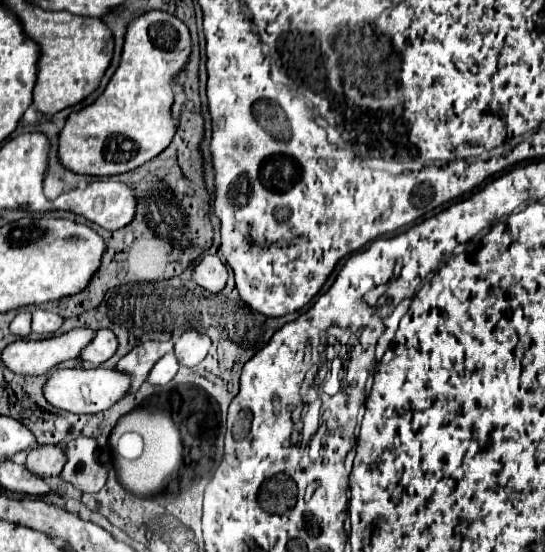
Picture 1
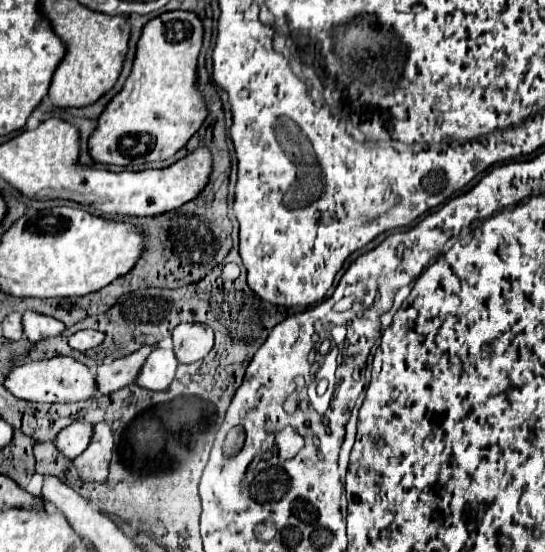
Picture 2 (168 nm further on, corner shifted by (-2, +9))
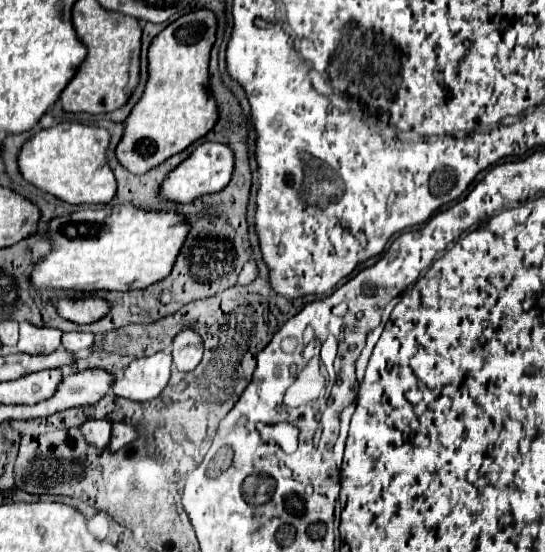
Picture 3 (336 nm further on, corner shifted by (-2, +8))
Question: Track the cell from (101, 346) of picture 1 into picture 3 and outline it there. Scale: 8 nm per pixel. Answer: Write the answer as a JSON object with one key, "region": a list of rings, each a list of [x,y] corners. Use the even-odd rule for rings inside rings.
{"region":[[[69,332],[69,334],[63,334],[61,344],[69,352],[85,354],[87,356],[89,346],[93,344],[93,334],[89,334],[89,332]]]}

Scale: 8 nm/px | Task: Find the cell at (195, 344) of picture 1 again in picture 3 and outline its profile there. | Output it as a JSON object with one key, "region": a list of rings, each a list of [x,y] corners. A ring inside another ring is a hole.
{"region":[[[183,330],[173,340],[173,364],[181,372],[191,372],[201,362],[203,340],[193,330]]]}

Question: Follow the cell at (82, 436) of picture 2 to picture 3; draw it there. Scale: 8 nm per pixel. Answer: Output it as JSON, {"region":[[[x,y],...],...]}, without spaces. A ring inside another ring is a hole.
{"region":[[[87,420],[81,430],[83,436],[87,438],[87,442],[91,442],[91,446],[99,446],[99,448],[107,448],[109,440],[111,440],[111,422],[109,420]]]}

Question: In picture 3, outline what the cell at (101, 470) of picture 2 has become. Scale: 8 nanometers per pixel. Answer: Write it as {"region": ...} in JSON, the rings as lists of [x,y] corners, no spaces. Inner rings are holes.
{"region":[[[113,424],[113,438],[111,438],[111,444],[109,444],[109,450],[119,450],[119,448],[123,448],[123,446],[127,446],[127,444],[131,444],[133,440],[137,440],[139,438],[139,432],[133,428],[133,426],[129,426],[129,424]]]}

